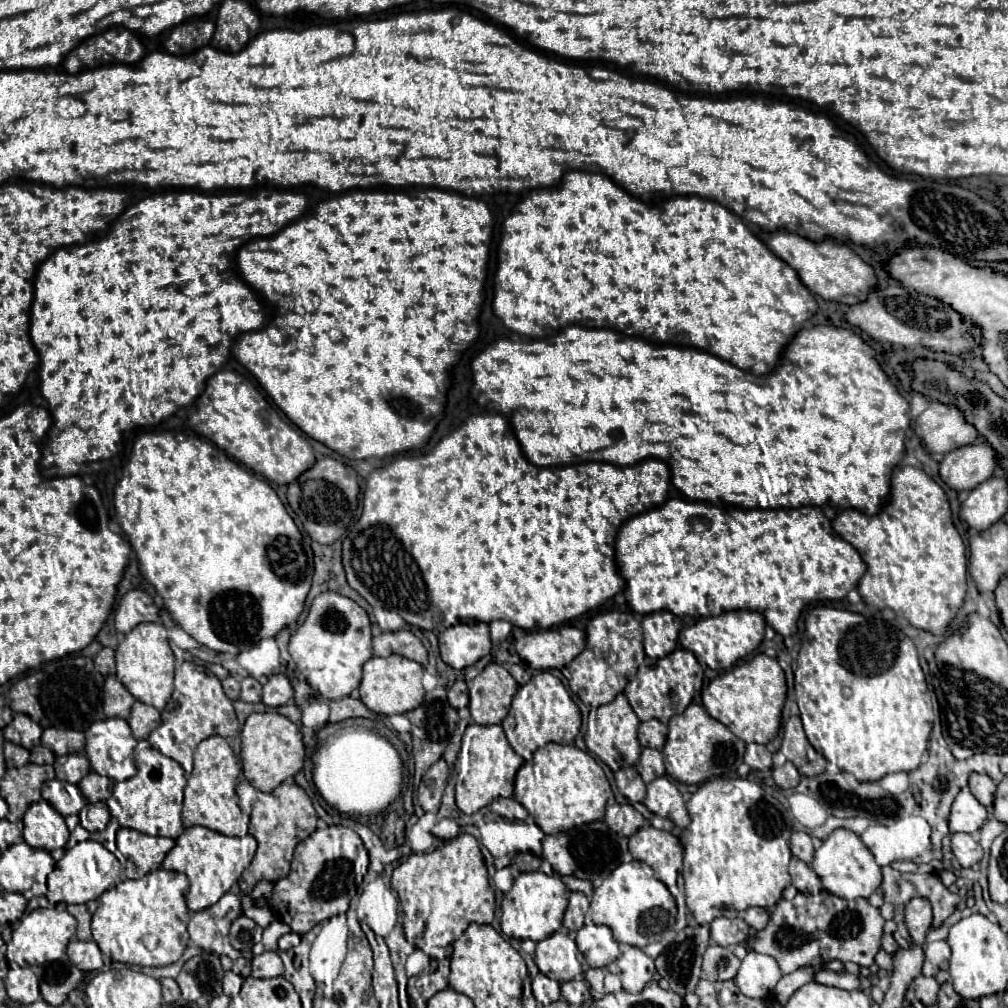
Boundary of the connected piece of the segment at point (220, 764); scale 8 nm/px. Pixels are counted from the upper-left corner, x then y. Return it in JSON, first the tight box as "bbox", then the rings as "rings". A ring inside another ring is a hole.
{"bbox":[181,737,247,837],"rings":[[[209,737],[201,741],[195,749],[195,765],[193,773],[185,787],[185,801],[183,801],[183,815],[181,821],[185,827],[203,825],[223,835],[245,837],[247,835],[247,821],[241,817],[241,809],[237,805],[235,785],[237,785],[239,765],[233,755],[233,749],[223,737]]]}

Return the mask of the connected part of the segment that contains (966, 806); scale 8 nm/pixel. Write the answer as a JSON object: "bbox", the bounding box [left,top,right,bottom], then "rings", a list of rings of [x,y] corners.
{"bbox":[949,787,987,833],"rings":[[[969,787],[961,789],[949,817],[951,833],[975,833],[987,821],[987,809],[971,795]]]}

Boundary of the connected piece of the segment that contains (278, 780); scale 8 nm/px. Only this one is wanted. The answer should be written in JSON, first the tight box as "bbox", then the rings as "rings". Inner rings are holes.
{"bbox":[241,713,305,791],"rings":[[[251,713],[243,725],[241,743],[243,775],[259,791],[273,791],[303,767],[305,745],[301,739],[301,729],[279,713]]]}

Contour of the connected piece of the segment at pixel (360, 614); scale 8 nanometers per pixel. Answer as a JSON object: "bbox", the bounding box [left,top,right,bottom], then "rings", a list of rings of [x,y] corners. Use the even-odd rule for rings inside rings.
{"bbox":[289,591,371,701],"rings":[[[323,591],[313,599],[305,623],[291,637],[289,653],[315,691],[325,699],[339,701],[359,687],[363,663],[371,659],[369,617],[355,601],[335,591]]]}

